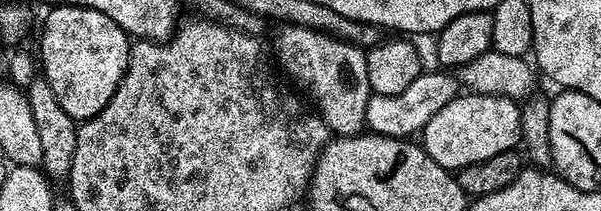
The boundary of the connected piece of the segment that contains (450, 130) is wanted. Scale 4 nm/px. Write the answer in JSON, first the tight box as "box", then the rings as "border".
{"box":[420,92,523,172],"border":[[[464,92],[446,104],[440,112],[436,112],[432,120],[428,120],[428,124],[420,131],[420,145],[426,149],[428,156],[432,156],[432,160],[436,160],[436,164],[448,171],[457,172],[465,166],[486,162],[492,156],[500,156],[500,152],[515,149],[523,141],[521,112],[522,107],[515,99]]]}

